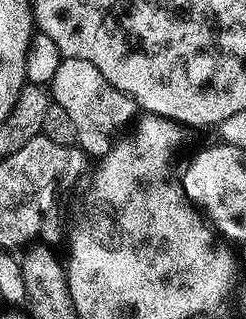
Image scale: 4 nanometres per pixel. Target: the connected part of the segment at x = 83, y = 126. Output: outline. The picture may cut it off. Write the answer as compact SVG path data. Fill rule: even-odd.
M63 57L61 66L57 66L57 74L53 74L49 91L52 101L69 113L69 119L77 129L78 147L91 158L110 154L117 144L115 135L137 116L134 102L121 90L117 90L117 86L110 84L105 74L93 66L93 62L84 62L81 58Z

